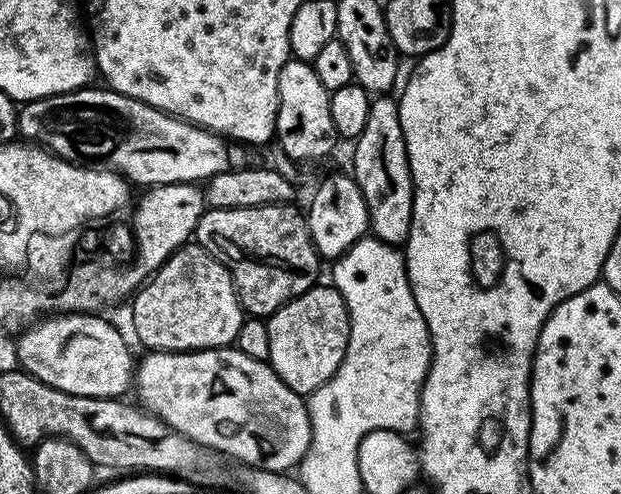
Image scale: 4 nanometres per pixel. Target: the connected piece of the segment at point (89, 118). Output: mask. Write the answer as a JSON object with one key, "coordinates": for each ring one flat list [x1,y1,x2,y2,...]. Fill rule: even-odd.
{"coordinates":[[88,86,75,92,62,92,59,96,46,96,40,100,28,100,18,109,18,135,24,141,38,144,62,160,78,162,88,166,106,166,120,176,126,176,132,185,158,186,160,184,190,184,206,182,212,176,227,171,228,141,224,137,199,128,178,116,157,110,140,100,122,96,106,86]]}

